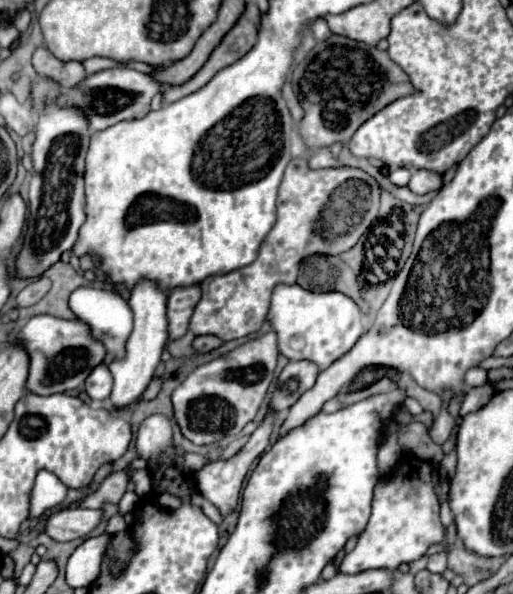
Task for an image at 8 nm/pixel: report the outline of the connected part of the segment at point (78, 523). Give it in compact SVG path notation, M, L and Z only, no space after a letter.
M62 509L50 515L46 523L46 533L54 541L72 541L78 537L86 537L98 523L102 511L92 509Z

